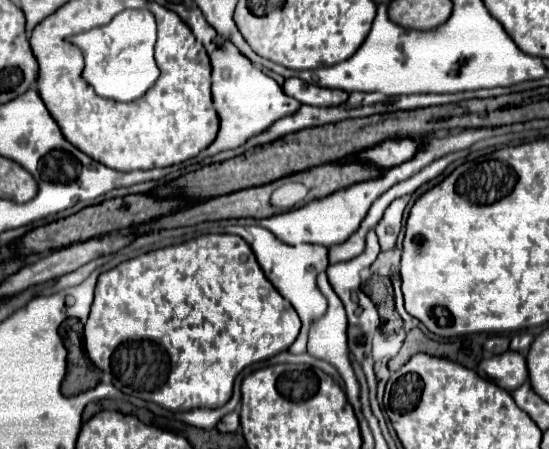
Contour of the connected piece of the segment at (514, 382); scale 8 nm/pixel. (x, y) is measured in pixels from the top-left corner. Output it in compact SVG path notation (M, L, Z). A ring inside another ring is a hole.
M508 350L504 354L482 360L478 366L478 374L496 384L498 388L512 392L528 378L526 358L520 352Z

